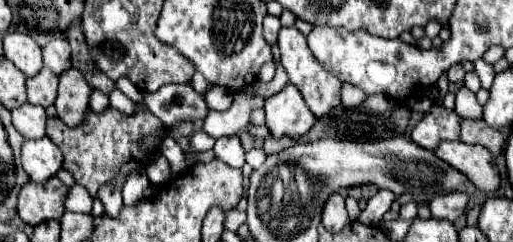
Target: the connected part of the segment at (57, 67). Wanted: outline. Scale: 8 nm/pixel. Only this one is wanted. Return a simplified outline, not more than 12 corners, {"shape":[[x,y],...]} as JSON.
{"shape":[[51,39],[43,47],[43,63],[55,75],[71,67],[67,39]]}

